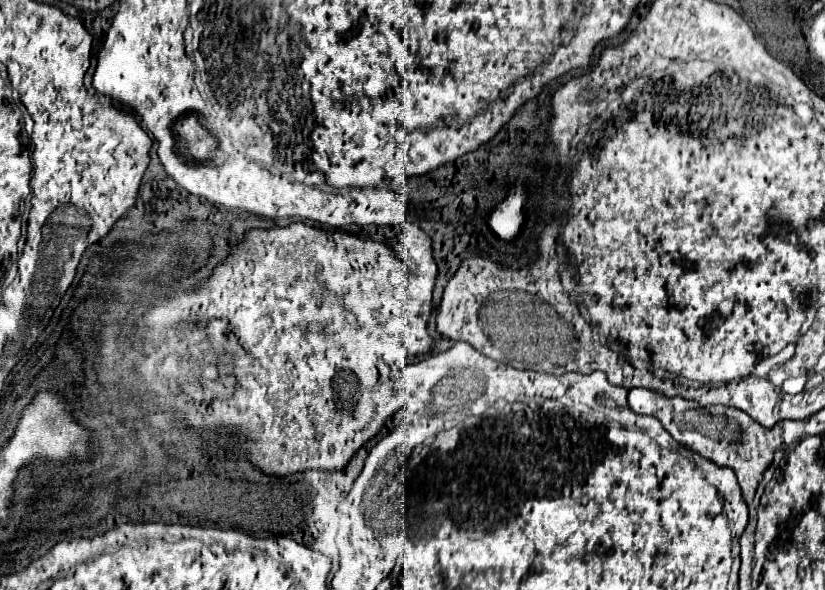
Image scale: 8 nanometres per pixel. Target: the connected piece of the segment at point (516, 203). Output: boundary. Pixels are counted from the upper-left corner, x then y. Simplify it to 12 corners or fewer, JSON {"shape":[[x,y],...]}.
{"shape":[[524,190],[500,202],[488,218],[490,230],[514,240],[522,228]]}

